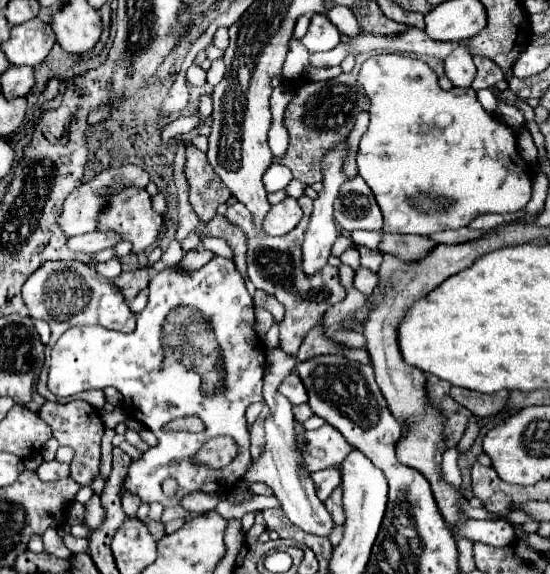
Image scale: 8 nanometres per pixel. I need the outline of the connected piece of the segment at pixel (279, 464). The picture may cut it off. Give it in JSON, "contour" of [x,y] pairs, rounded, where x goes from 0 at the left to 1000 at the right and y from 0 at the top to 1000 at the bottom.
{"contour":[[[500,603],[485,610],[485,641],[482,641],[482,659],[478,659],[478,693],[482,704],[489,707],[489,721],[482,728],[482,780],[467,801],[456,805],[453,819],[445,822],[445,833],[431,836],[427,854],[420,857],[449,857],[456,843],[464,840],[482,840],[500,864],[507,868],[522,902],[547,923],[573,930],[573,934],[602,934],[605,927],[605,906],[598,892],[591,889],[591,878],[576,868],[573,861],[573,843],[565,836],[565,826],[547,815],[547,784],[536,763],[536,725],[529,718],[529,704],[518,690],[507,686],[507,669],[518,662],[518,655],[533,652],[540,641],[540,624],[522,617],[511,603]]]}

